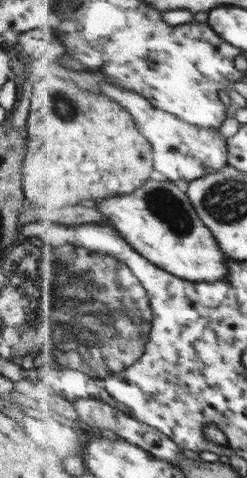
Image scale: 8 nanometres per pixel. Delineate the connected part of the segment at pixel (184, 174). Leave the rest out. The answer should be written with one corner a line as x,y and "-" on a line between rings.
100,80
98,85
101,94
120,103
135,118
139,129
153,145
156,171
164,173
169,182
185,185
206,175
222,172
229,165
228,136
222,130
187,123
162,108
156,108
146,96
124,90
112,82

